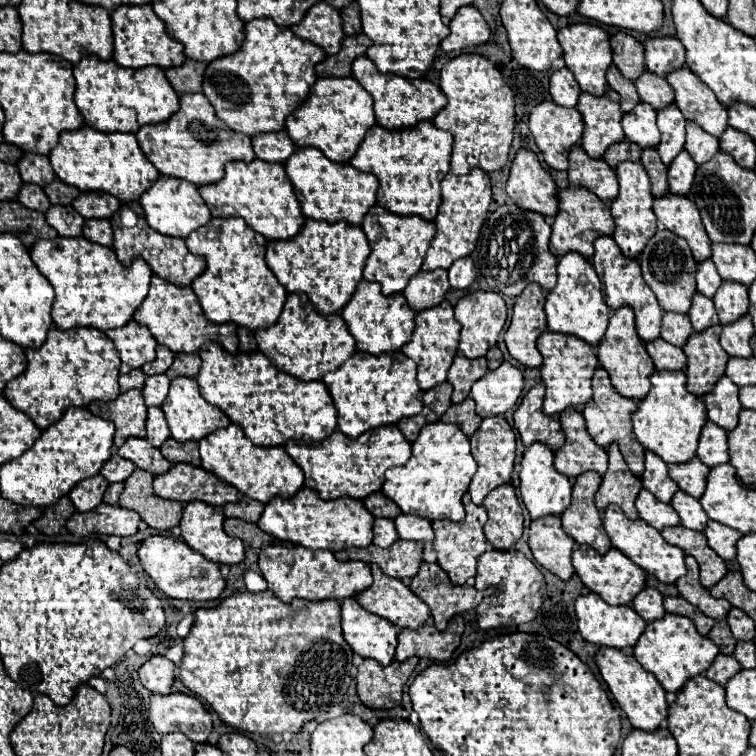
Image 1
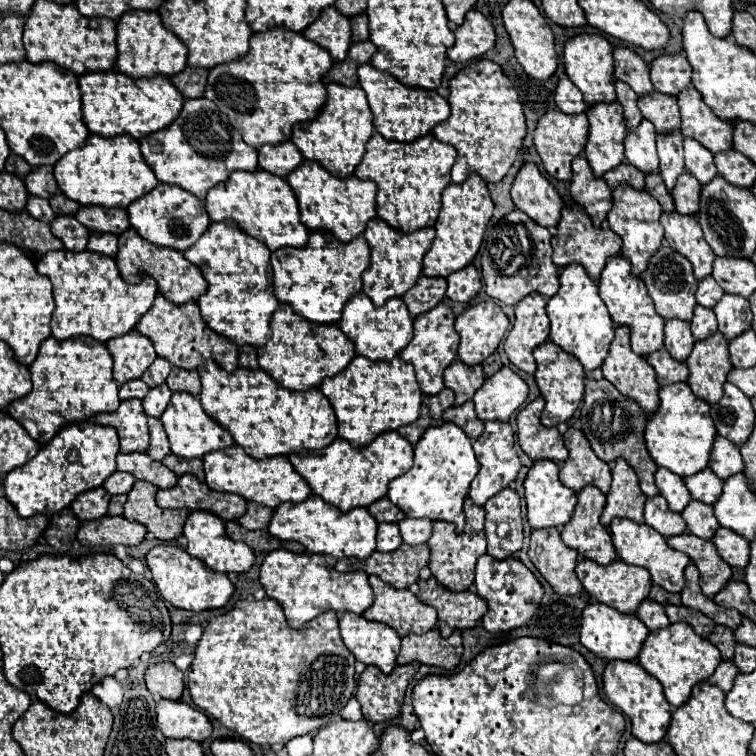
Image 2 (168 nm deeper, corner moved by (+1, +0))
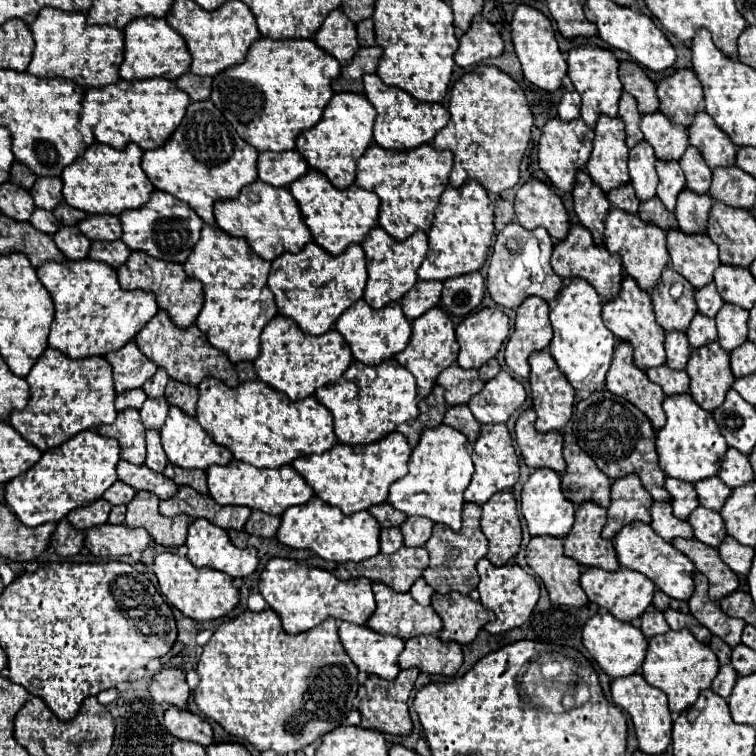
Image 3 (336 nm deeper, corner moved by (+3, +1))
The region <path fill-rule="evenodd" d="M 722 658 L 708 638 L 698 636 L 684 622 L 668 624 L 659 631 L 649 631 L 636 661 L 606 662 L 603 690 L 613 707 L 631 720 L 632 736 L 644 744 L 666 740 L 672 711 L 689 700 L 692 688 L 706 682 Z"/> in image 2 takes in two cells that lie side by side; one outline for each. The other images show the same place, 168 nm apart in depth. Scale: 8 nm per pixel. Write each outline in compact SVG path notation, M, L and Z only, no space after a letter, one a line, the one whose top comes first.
M679 622L670 623L659 631L649 631L637 661L647 673L659 680L666 700L674 710L686 704L692 688L696 684L706 682L722 658L719 650L708 638L698 636L689 624Z
M638 661L606 662L603 675L603 690L607 700L613 707L631 720L632 736L644 744L653 744L666 740L672 707L666 700L663 688L651 674L647 673Z

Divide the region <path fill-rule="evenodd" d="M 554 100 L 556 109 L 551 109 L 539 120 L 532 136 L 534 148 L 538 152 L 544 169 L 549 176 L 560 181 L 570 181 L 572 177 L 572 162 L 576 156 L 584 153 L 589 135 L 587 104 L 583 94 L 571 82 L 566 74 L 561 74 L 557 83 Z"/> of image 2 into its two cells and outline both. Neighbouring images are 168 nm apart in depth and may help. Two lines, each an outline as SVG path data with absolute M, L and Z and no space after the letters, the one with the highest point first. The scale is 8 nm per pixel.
M561 74L559 77L554 100L556 109L565 114L581 114L587 110L582 92L566 74Z
M551 109L544 114L535 127L532 141L547 174L560 181L570 181L572 162L576 156L584 153L588 135L589 123L586 112L565 114L559 109Z

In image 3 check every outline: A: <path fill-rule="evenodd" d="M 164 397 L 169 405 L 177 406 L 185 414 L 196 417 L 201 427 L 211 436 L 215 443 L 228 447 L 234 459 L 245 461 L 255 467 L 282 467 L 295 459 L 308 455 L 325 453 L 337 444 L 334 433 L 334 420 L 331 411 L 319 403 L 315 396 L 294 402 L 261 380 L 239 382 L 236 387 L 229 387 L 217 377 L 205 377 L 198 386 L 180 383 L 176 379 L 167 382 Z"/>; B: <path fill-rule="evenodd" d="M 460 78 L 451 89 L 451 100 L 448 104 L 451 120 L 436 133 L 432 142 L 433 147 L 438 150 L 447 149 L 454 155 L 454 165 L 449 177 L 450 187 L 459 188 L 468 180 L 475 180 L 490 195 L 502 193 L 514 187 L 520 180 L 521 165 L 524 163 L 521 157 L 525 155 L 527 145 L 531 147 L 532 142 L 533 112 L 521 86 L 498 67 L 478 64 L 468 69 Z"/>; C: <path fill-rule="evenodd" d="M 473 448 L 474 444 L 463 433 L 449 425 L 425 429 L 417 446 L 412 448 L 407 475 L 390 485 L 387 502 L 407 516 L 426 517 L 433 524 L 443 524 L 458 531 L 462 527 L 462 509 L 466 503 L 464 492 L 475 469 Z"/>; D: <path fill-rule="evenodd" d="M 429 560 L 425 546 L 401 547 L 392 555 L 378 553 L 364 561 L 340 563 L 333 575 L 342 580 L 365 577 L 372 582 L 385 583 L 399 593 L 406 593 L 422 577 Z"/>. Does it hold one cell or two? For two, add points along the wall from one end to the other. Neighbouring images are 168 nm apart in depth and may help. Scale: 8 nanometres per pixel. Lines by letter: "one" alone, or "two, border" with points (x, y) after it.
A: two, border (198, 386), (198, 397), (194, 415)
B: one
C: one
D: one

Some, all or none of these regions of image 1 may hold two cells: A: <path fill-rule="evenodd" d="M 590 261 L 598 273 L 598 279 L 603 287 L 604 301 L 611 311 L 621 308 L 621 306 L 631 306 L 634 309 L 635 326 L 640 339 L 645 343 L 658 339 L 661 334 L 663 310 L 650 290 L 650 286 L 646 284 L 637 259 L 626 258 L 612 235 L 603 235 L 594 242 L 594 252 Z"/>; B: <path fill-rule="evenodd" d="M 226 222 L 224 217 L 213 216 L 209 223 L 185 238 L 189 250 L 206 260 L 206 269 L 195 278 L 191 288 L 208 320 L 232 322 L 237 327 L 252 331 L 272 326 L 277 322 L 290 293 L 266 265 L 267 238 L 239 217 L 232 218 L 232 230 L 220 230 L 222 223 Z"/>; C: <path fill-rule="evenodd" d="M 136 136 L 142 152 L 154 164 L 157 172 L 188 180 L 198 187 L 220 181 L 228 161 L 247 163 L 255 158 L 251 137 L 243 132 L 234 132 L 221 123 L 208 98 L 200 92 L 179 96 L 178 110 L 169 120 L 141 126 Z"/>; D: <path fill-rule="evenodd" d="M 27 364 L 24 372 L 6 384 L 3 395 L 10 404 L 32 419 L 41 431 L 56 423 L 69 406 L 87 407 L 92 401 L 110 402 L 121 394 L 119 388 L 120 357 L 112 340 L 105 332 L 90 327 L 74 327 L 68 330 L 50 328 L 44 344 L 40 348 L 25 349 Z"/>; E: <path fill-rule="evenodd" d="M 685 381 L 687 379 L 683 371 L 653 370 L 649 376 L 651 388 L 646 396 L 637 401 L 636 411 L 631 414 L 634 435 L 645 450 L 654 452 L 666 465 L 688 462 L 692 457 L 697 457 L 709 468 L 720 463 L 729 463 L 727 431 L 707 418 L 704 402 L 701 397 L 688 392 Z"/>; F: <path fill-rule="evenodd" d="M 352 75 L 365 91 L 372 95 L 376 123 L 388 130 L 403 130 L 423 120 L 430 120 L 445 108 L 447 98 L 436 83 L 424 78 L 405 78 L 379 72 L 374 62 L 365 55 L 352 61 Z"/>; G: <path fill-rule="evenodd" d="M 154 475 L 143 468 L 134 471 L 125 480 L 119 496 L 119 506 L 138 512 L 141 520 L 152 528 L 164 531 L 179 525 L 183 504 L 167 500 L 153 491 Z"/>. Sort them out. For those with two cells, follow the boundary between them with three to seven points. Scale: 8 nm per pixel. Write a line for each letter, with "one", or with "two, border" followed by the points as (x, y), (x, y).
A: one
B: one
C: one
D: one
E: two, border (709, 419), (700, 430), (695, 456)
F: one
G: one

